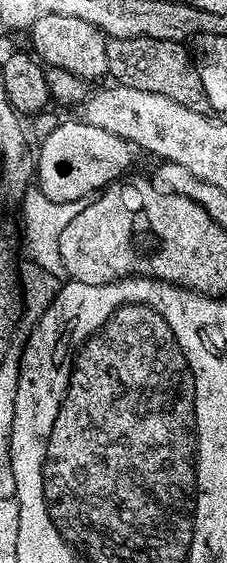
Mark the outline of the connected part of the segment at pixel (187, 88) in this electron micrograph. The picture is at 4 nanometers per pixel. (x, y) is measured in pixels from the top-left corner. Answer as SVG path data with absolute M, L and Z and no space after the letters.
M113 38L106 47L108 73L111 80L117 85L134 87L134 91L154 91L154 95L166 95L166 99L174 99L174 103L182 103L182 107L190 107L190 111L211 114L210 99L206 99L206 91L202 87L200 70L197 62L188 58L185 46L179 41L150 41L147 39L126 39L125 41Z

